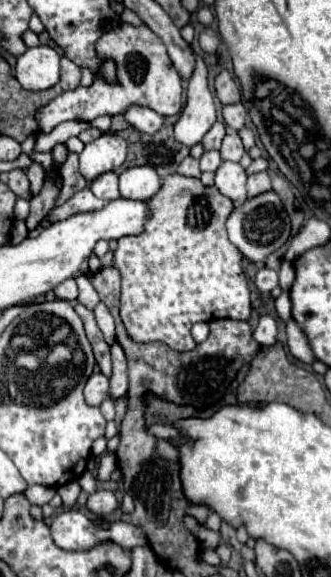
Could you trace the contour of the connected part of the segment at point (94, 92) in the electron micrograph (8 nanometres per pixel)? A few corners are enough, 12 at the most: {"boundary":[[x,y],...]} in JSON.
{"boundary":[[122,24],[98,40],[118,84],[56,96],[38,108],[42,134],[146,106],[182,110],[182,78],[148,26]]}

